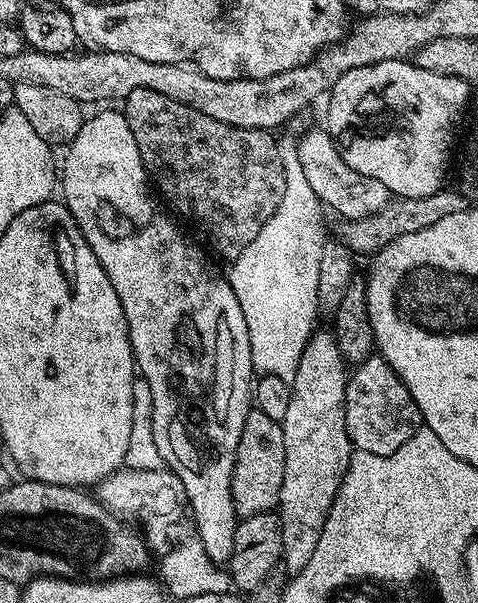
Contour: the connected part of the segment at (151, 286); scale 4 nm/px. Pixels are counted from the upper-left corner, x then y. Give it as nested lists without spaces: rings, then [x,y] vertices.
[[[110,109],[95,110],[98,112],[91,119],[89,116],[83,122],[80,133],[76,133],[76,137],[65,148],[66,160],[63,163],[61,160],[60,163],[60,199],[72,213],[80,233],[84,233],[84,241],[88,241],[88,245],[92,245],[92,253],[96,253],[96,261],[100,261],[100,265],[104,265],[104,273],[108,273],[108,281],[112,281],[112,289],[116,289],[116,297],[120,297],[120,305],[124,309],[124,317],[128,321],[128,333],[130,334],[130,344],[134,350],[137,374],[146,379],[152,389],[152,437],[156,437],[156,449],[160,449],[163,464],[173,471],[176,477],[180,477],[180,481],[184,485],[188,511],[192,519],[194,515],[193,530],[198,535],[199,541],[203,543],[204,551],[214,564],[226,565],[230,562],[232,541],[236,537],[239,520],[238,514],[234,512],[234,502],[232,501],[232,469],[236,461],[236,449],[240,445],[240,433],[244,433],[244,421],[252,409],[252,380],[256,375],[252,365],[252,353],[248,345],[248,325],[244,325],[244,313],[240,309],[240,301],[236,301],[236,293],[232,293],[229,278],[223,272],[221,275],[210,264],[211,256],[205,250],[202,252],[158,208],[159,200],[148,182],[146,166],[142,163],[140,149],[136,149],[136,137],[132,137],[132,129],[128,129],[125,114],[121,110],[106,110]]]

